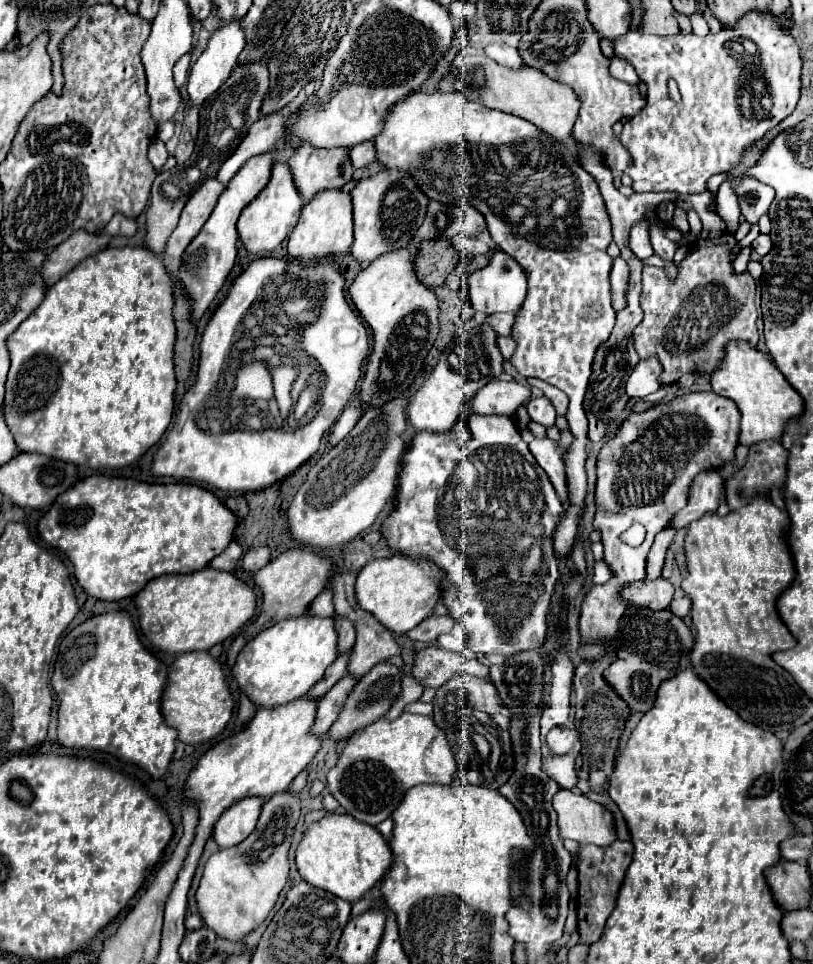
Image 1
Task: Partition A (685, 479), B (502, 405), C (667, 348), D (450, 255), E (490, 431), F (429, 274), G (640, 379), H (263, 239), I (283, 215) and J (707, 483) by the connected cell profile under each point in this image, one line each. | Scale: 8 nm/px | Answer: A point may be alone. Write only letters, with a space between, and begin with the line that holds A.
A
B
C
D F
E
G
H I
J

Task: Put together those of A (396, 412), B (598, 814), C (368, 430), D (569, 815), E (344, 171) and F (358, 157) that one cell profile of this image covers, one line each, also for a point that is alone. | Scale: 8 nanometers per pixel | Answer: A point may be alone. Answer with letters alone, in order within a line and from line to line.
A C
B D
E
F

